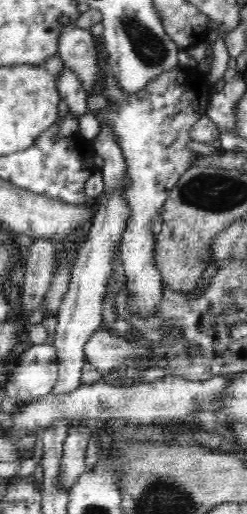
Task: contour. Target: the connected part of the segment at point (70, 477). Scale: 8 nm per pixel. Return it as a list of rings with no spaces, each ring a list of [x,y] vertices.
[[[79,421],[79,427],[73,428],[66,437],[60,459],[60,472],[56,477],[58,485],[65,491],[70,491],[73,483],[83,476],[86,454],[86,445],[91,436],[91,431],[85,426],[84,421]]]

